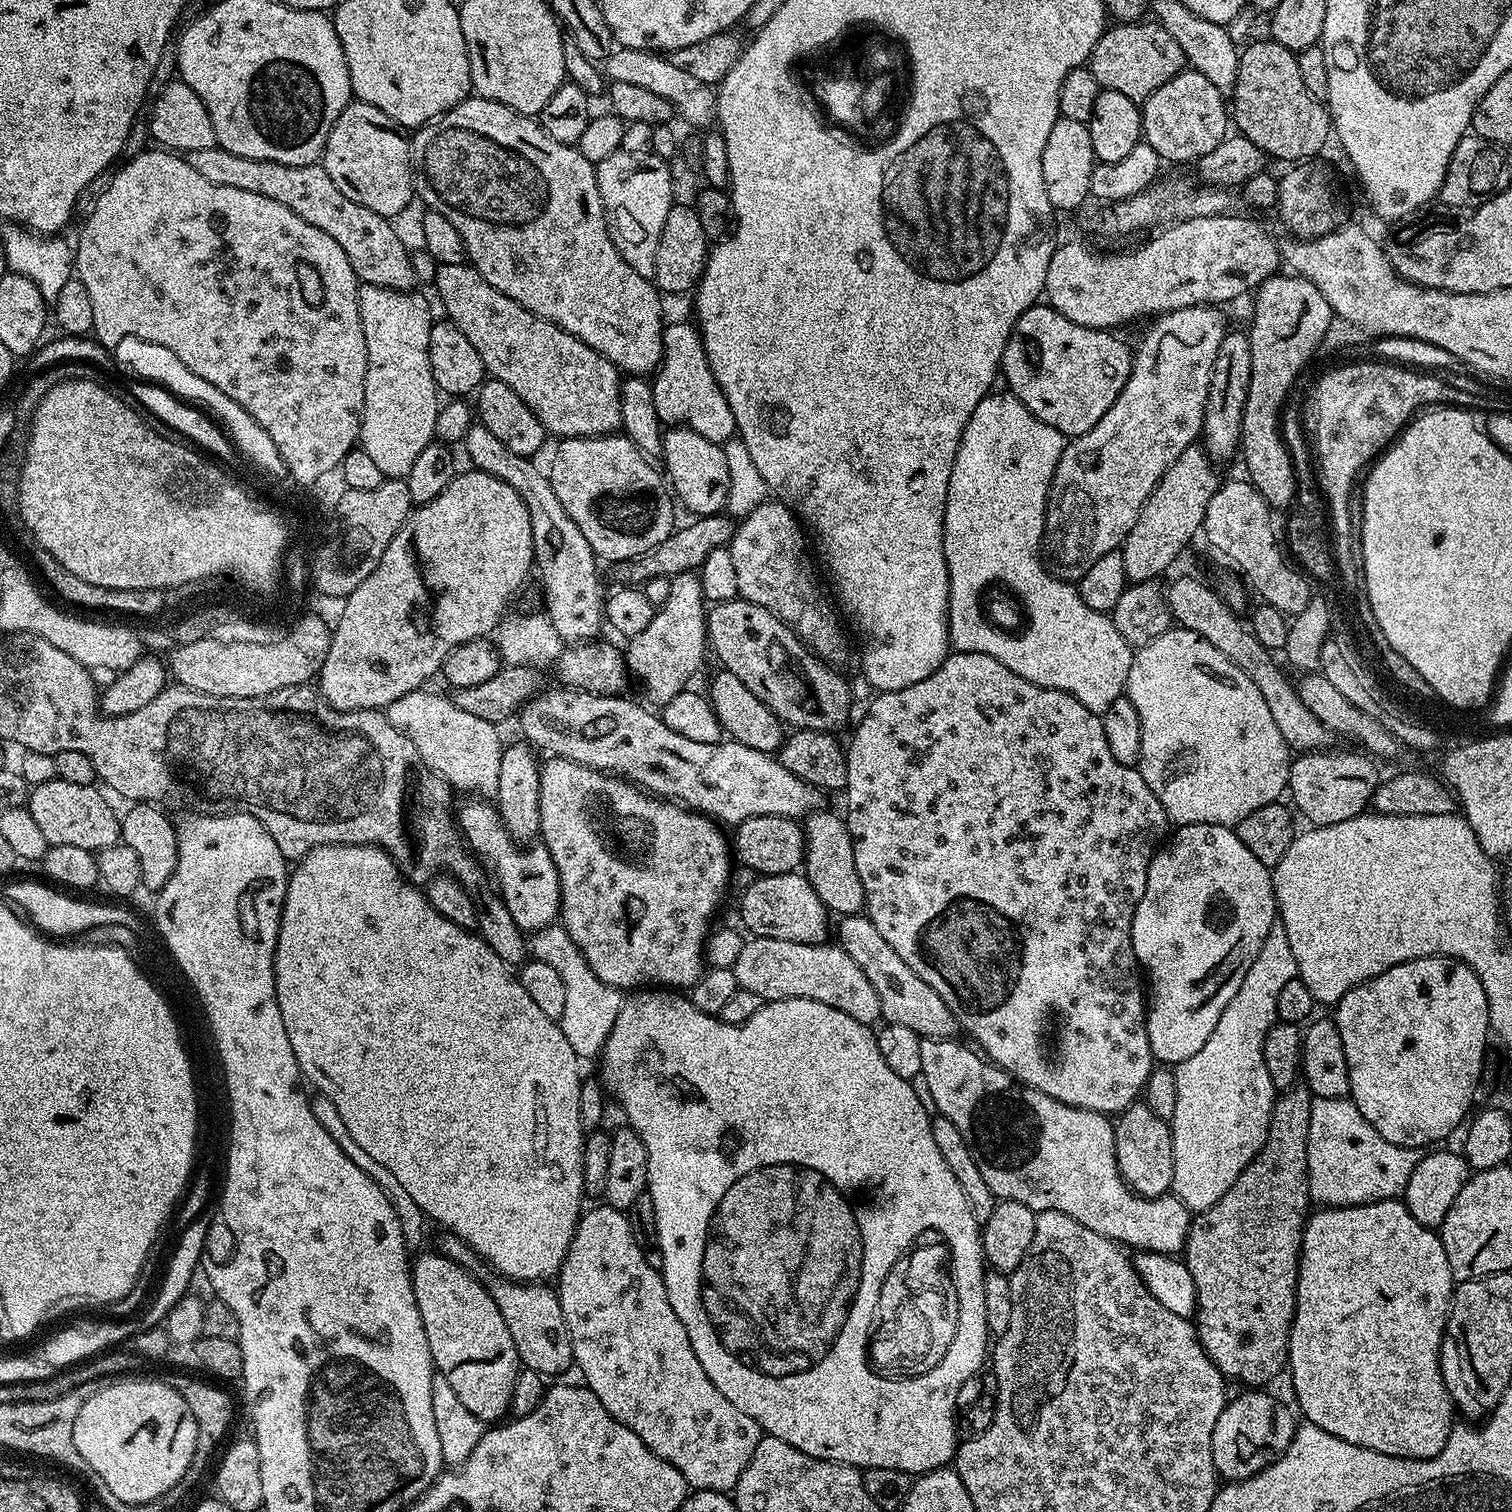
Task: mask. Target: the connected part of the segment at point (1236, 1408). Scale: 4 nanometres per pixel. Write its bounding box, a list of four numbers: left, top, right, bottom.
[1212,1390,1298,1481]

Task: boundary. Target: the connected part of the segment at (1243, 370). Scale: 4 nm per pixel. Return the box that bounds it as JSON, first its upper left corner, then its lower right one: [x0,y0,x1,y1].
[1200,331,1252,463]

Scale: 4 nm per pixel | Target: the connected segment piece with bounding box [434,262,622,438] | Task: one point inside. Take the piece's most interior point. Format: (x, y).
(575, 391)

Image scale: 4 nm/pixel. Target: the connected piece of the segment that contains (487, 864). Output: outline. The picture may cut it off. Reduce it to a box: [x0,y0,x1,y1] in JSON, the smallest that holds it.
[458,798,560,934]

